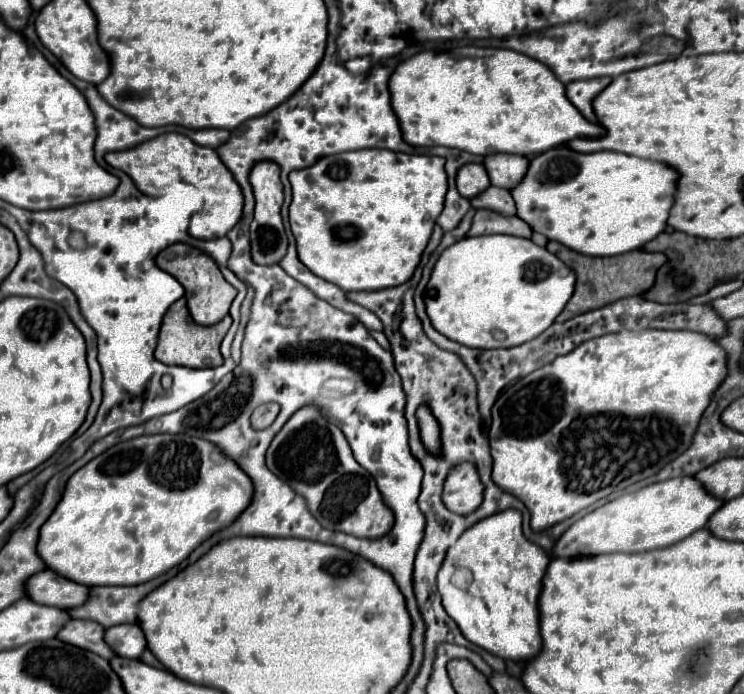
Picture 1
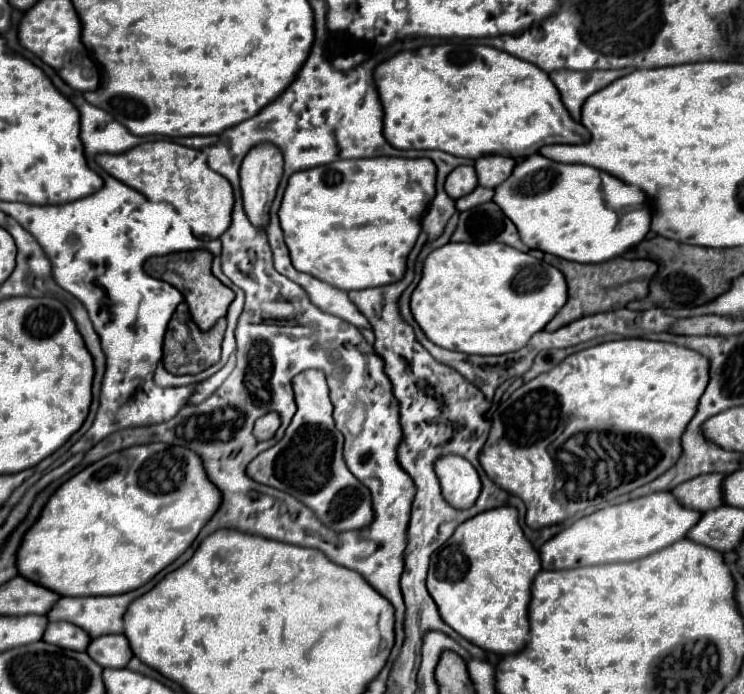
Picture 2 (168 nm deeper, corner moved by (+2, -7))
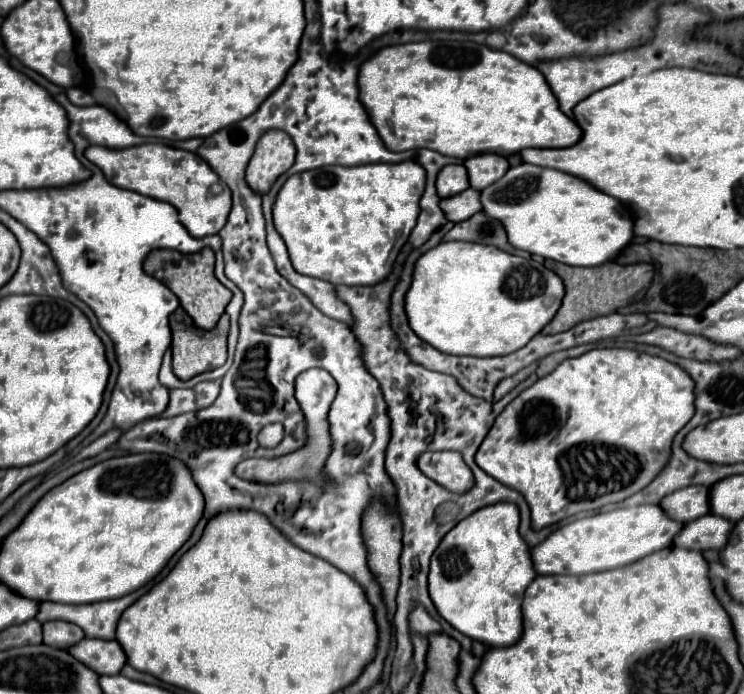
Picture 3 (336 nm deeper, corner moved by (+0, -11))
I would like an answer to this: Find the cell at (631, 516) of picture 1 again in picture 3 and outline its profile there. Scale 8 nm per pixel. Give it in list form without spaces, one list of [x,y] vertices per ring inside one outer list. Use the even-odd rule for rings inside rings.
[[[658,505],[622,507],[608,513],[576,519],[548,539],[530,549],[532,563],[538,575],[582,575],[630,565],[658,549],[672,545],[672,539],[682,529],[682,523],[666,517]]]

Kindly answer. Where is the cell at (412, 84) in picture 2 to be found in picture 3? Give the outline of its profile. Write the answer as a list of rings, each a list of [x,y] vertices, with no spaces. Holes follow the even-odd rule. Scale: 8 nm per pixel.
[[[420,41],[382,47],[360,65],[358,97],[390,151],[426,147],[458,159],[468,159],[478,153],[498,153],[508,157],[526,147],[570,147],[582,137],[576,121],[560,111],[554,93],[536,67],[506,55],[504,51],[472,41]]]

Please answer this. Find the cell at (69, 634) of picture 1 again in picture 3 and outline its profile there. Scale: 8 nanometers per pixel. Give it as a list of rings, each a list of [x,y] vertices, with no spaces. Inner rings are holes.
[[[50,621],[42,625],[44,631],[44,643],[50,647],[58,647],[58,649],[68,649],[70,645],[78,643],[84,637],[84,631],[74,625],[74,623],[66,623],[66,621]]]

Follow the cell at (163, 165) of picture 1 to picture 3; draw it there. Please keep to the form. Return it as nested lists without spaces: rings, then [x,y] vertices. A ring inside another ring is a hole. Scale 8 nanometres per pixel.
[[[144,143],[136,147],[126,147],[126,149],[108,149],[100,145],[92,145],[84,151],[86,159],[92,161],[96,167],[102,169],[106,179],[128,191],[136,191],[140,195],[166,201],[176,207],[180,223],[188,229],[190,235],[194,237],[206,237],[206,235],[216,235],[230,213],[232,207],[232,195],[226,185],[222,185],[220,195],[212,195],[210,187],[214,183],[220,183],[218,175],[208,167],[208,163],[198,157],[196,153],[174,149],[162,143]]]

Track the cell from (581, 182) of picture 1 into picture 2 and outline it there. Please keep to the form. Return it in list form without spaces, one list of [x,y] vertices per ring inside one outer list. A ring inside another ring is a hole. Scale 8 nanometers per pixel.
[[[532,155],[524,159],[512,175],[496,187],[494,201],[512,219],[520,231],[520,239],[530,249],[538,249],[576,263],[604,263],[624,255],[630,247],[644,241],[652,225],[652,209],[648,205],[648,195],[638,187],[632,187],[610,173],[604,173],[590,165],[568,165],[556,163],[542,155]]]

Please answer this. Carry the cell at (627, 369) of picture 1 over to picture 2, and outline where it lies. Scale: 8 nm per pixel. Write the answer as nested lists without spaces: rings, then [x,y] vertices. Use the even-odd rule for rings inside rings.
[[[616,339],[616,341],[606,341],[588,349],[582,349],[578,353],[572,353],[566,357],[562,363],[558,363],[552,371],[546,371],[538,375],[536,379],[524,383],[520,389],[516,389],[504,403],[498,405],[498,409],[492,415],[492,429],[490,437],[480,453],[480,463],[486,475],[504,491],[520,497],[526,505],[528,517],[526,523],[530,529],[542,529],[548,525],[562,523],[564,519],[592,507],[598,503],[606,503],[618,495],[630,493],[656,477],[660,477],[676,459],[680,457],[680,437],[686,431],[690,419],[696,413],[698,399],[708,385],[708,359],[704,355],[696,355],[696,351],[688,351],[686,347],[674,345],[674,343],[662,343],[662,341],[648,341],[648,339]]]

